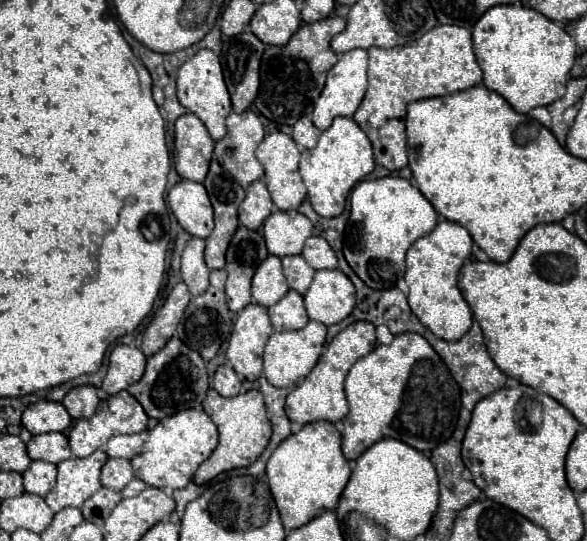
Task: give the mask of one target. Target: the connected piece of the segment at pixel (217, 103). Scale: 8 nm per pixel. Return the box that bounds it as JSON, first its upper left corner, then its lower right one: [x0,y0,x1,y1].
[178,49,232,141]

